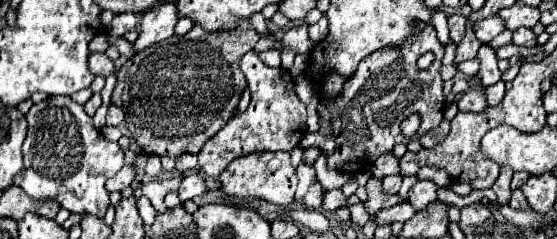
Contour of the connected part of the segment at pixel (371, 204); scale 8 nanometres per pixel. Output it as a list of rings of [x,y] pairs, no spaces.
[[[371,177],[371,179],[367,181],[365,189],[367,189],[367,195],[369,195],[367,201],[363,203],[365,209],[367,209],[367,213],[377,213],[379,209],[383,209],[383,207],[393,207],[393,205],[397,205],[397,203],[401,201],[401,197],[397,197],[397,195],[387,195],[387,193],[383,191],[383,187],[381,187],[381,181],[375,179],[375,177]]]

